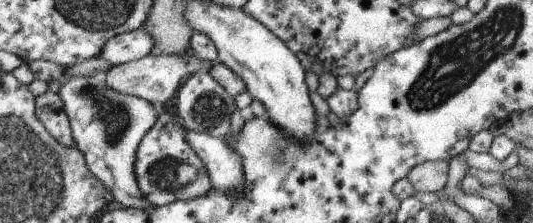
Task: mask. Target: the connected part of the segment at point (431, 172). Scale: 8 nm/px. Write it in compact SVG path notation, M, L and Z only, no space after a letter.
M433 160L413 167L408 173L408 179L413 185L415 193L418 191L439 193L448 180L448 164L445 160Z

